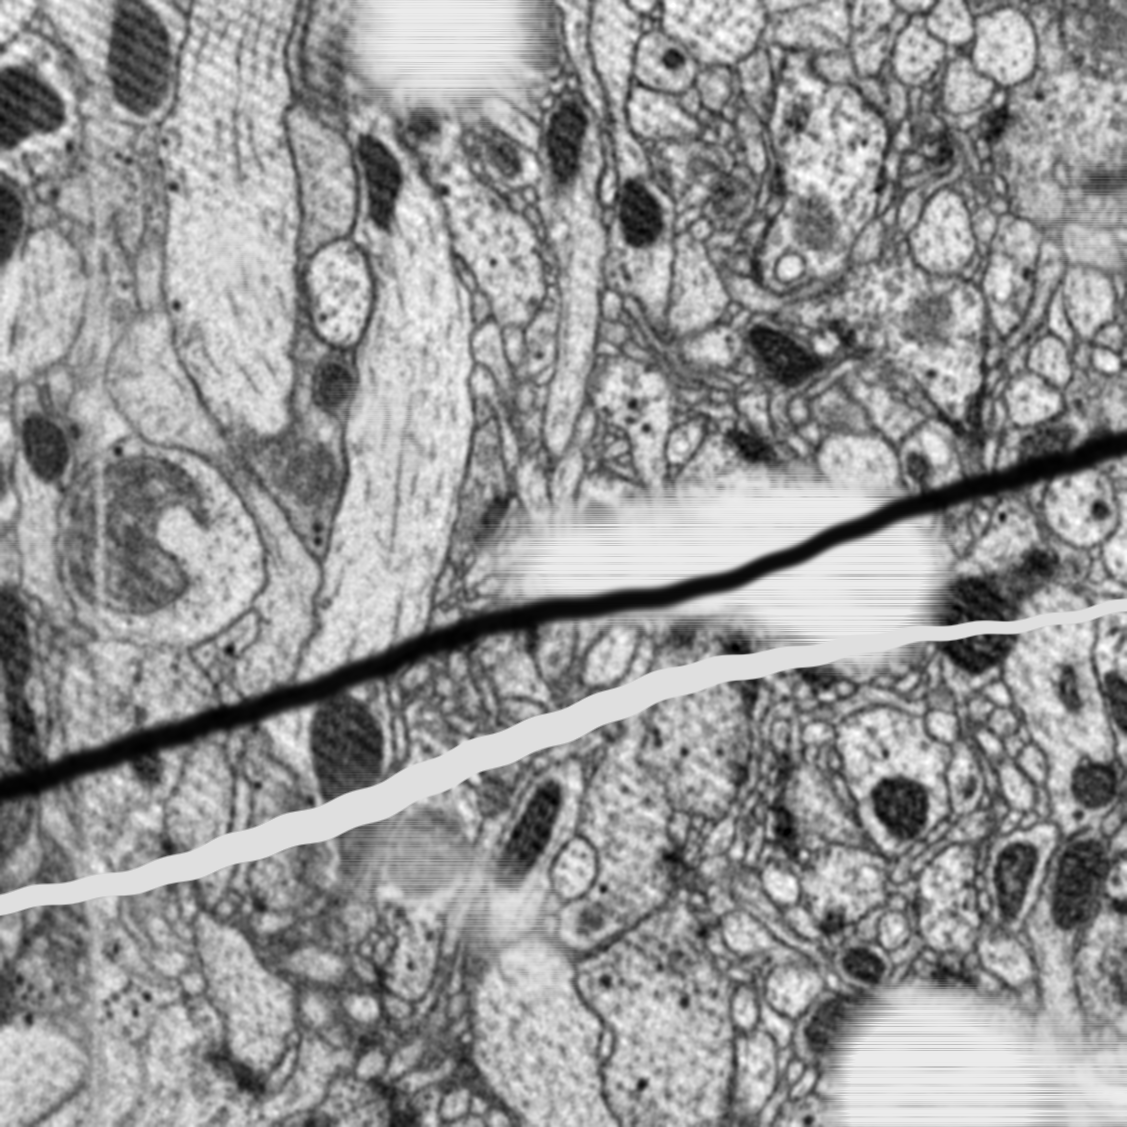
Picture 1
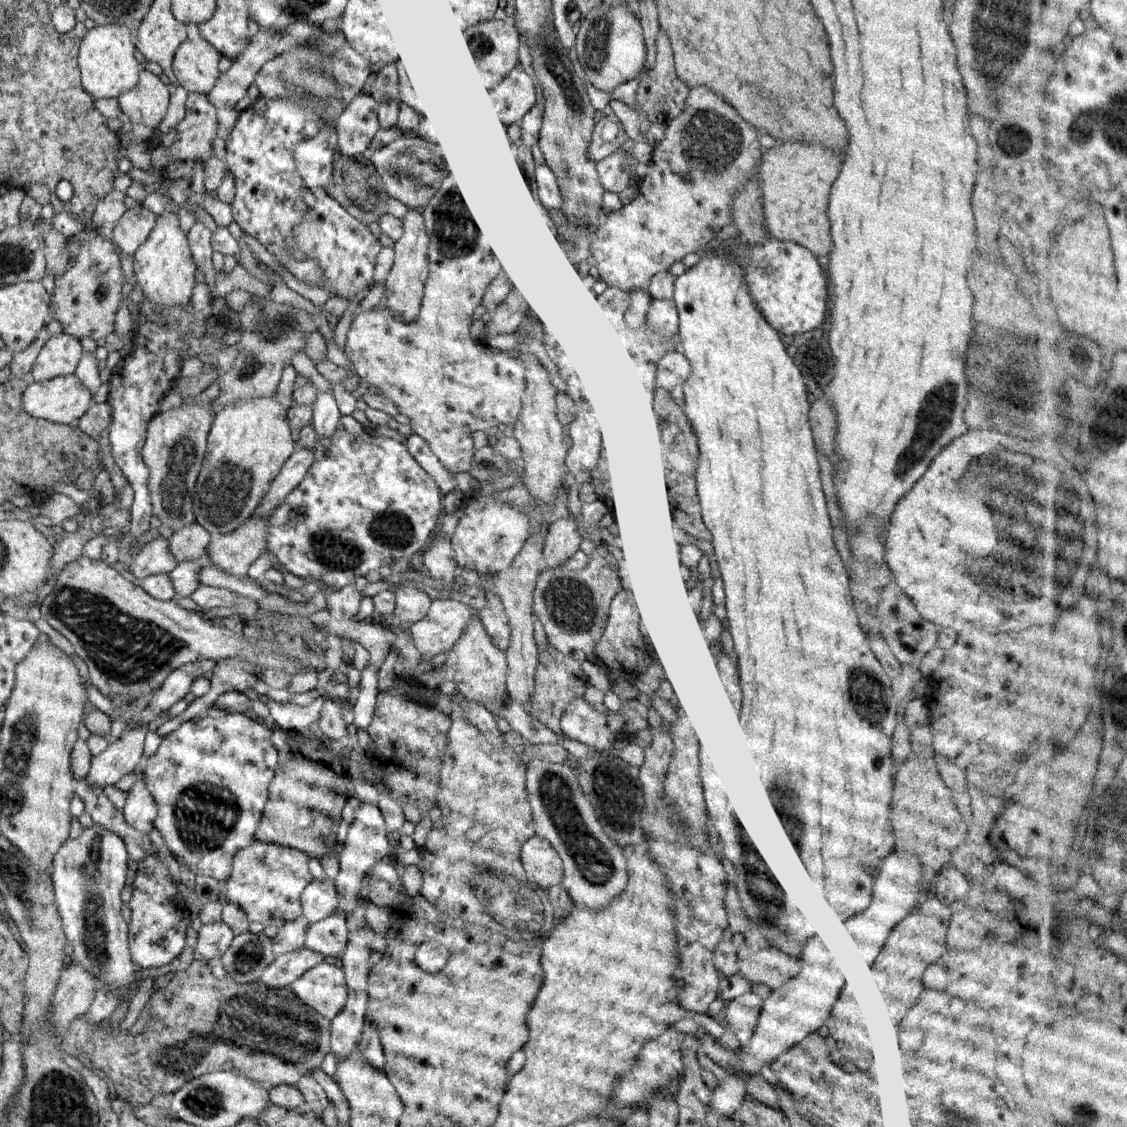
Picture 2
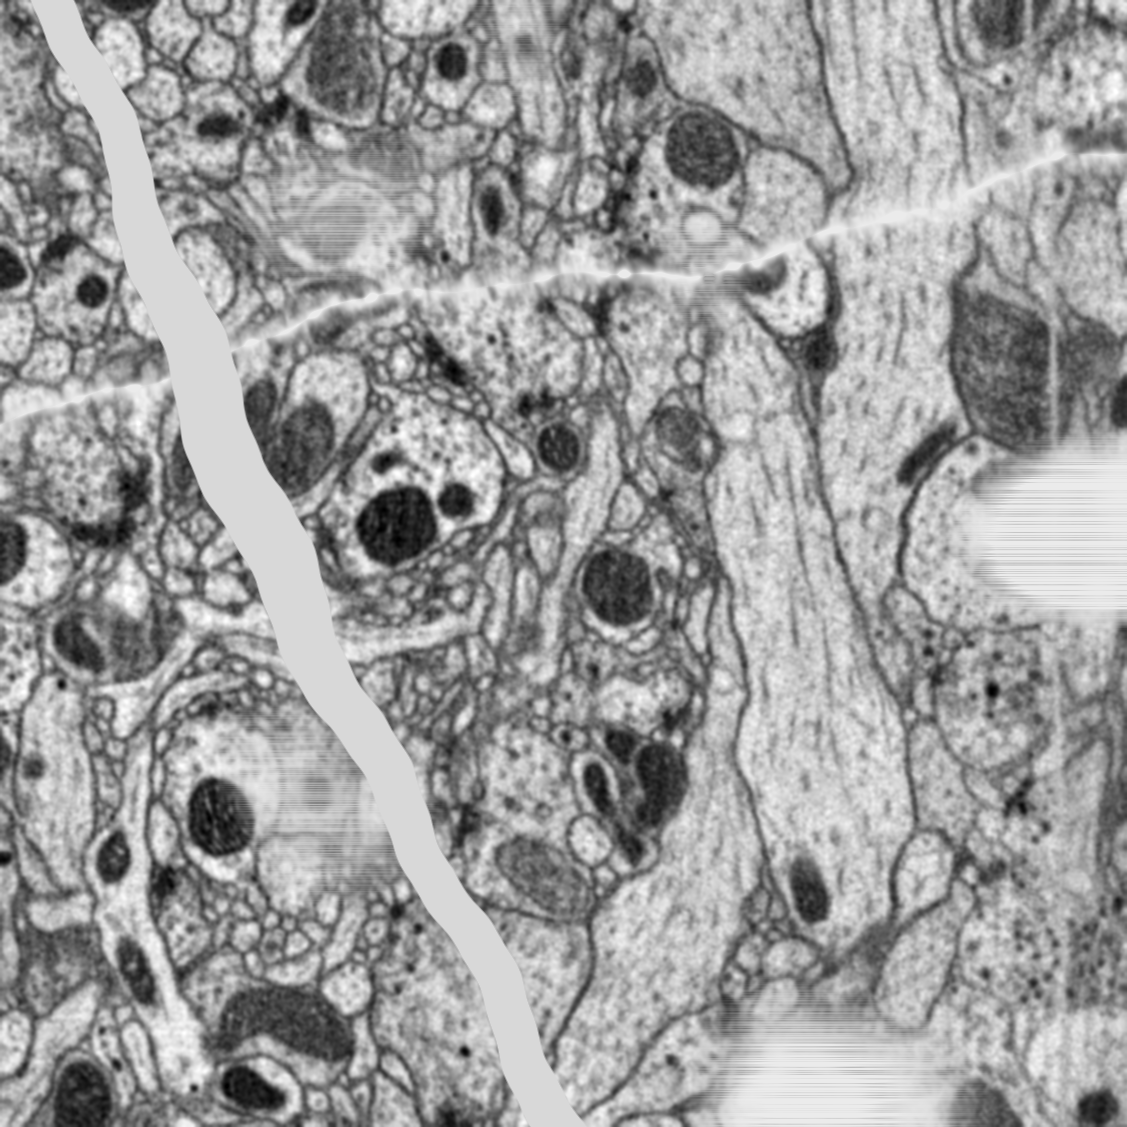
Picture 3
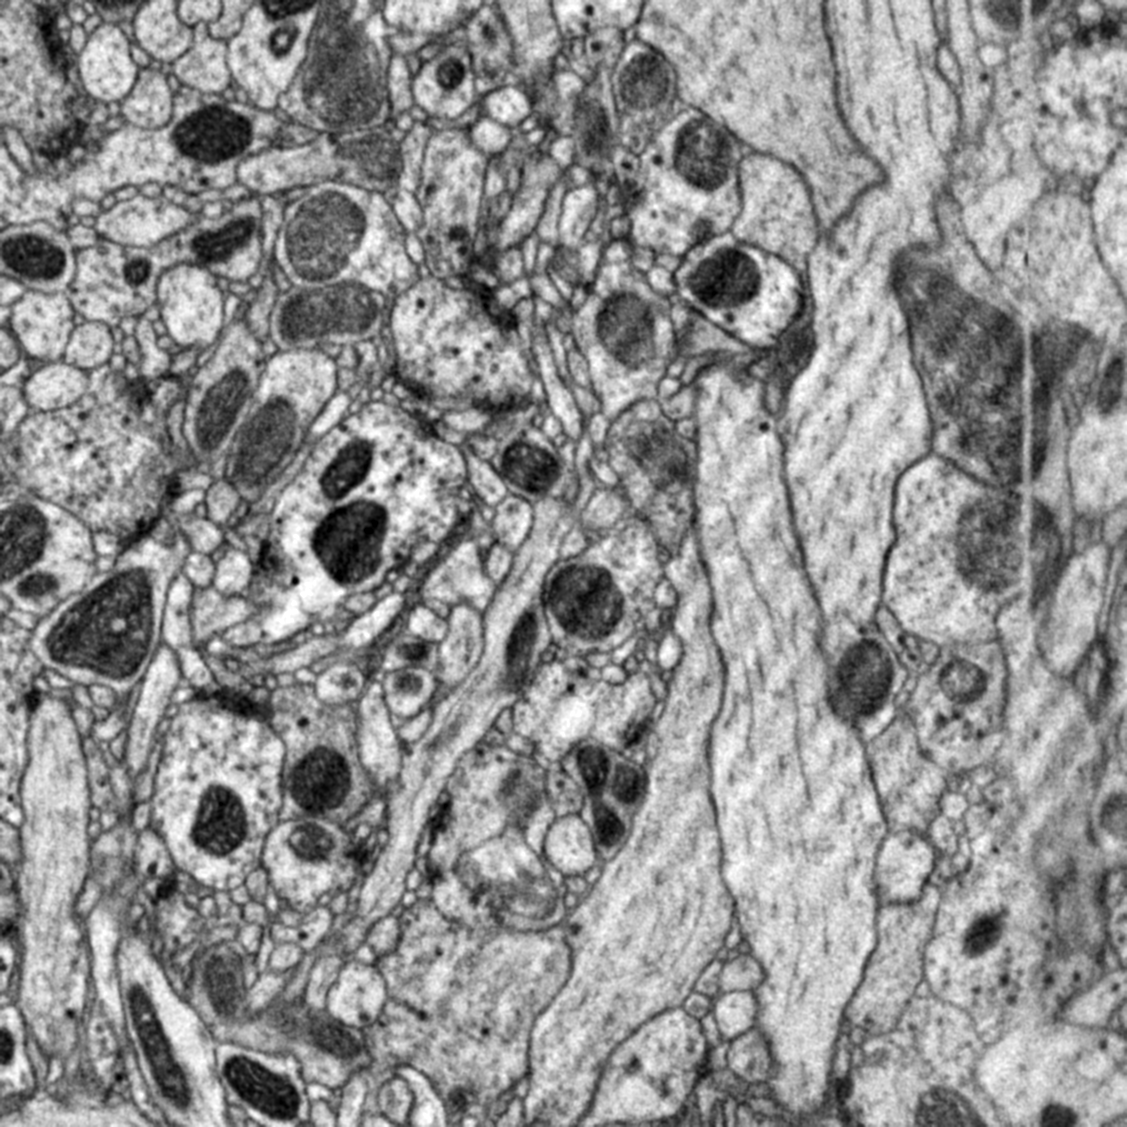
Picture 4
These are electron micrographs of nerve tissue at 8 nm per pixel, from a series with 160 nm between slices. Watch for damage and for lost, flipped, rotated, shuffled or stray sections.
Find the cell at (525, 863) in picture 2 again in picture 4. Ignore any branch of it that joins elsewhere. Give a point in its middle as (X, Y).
(568, 846)

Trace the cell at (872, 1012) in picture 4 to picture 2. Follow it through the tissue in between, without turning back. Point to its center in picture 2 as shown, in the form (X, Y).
(892, 986)

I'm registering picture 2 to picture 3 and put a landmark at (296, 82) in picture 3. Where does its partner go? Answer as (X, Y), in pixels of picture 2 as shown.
(272, 94)

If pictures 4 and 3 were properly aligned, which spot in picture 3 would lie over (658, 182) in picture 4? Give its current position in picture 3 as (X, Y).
(658, 179)

